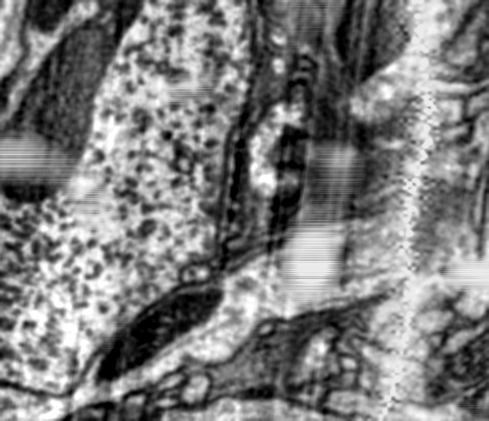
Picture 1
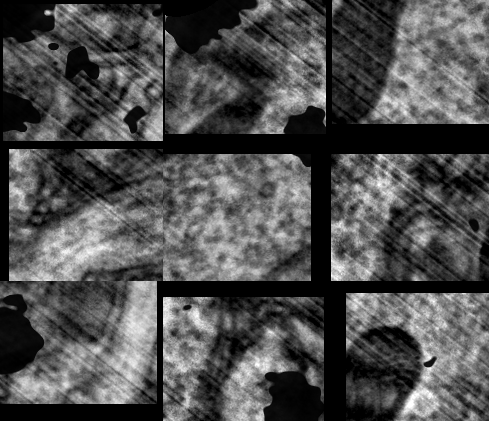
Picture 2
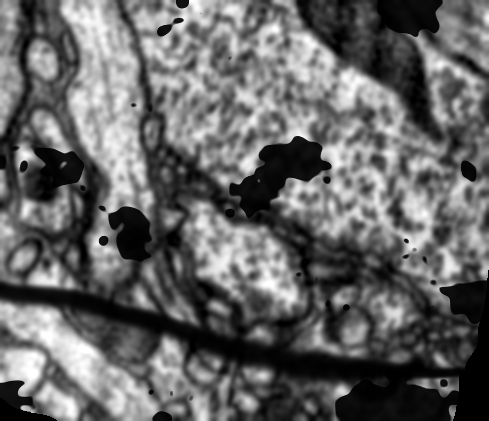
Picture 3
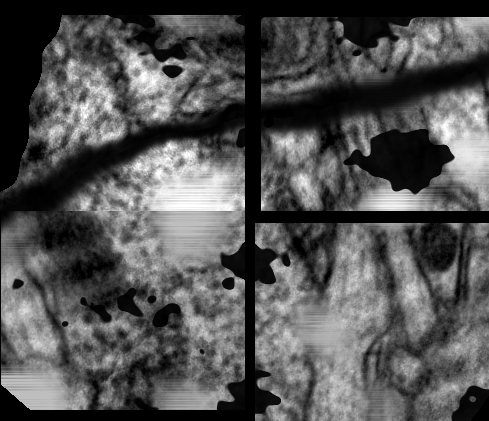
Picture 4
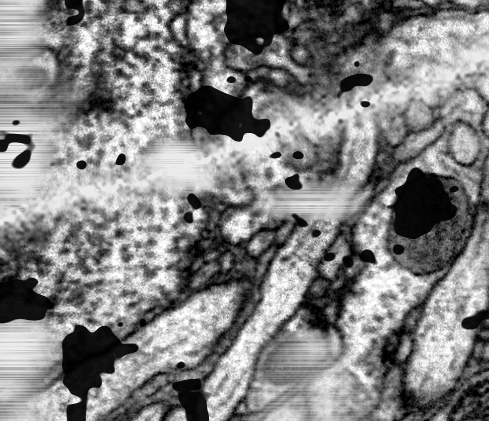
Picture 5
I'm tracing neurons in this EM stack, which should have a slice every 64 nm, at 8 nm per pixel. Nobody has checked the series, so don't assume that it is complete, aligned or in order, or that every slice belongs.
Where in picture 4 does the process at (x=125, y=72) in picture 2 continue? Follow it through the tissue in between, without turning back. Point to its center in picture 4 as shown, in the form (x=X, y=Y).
(x=399, y=52)

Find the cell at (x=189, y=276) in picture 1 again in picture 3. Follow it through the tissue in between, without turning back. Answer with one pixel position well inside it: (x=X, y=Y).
(x=150, y=135)

